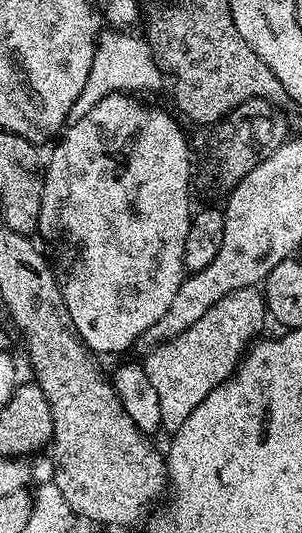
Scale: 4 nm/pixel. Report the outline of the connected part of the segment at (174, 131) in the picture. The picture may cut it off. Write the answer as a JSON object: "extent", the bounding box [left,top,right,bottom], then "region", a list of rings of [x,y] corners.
{"extent":[37,93,192,355],"region":[[[113,93],[112,95],[108,95],[102,99],[100,103],[96,103],[96,107],[92,107],[92,111],[88,111],[88,115],[73,118],[73,120],[65,126],[64,132],[57,138],[56,144],[58,144],[58,146],[50,153],[50,161],[48,157],[48,160],[44,165],[42,206],[40,207],[40,219],[38,220],[37,232],[39,234],[43,233],[43,235],[54,244],[55,257],[52,257],[52,261],[56,266],[58,285],[62,289],[64,303],[68,307],[68,315],[72,319],[72,323],[76,327],[80,339],[85,343],[86,348],[95,355],[101,355],[101,353],[122,353],[125,349],[130,348],[133,350],[138,337],[144,335],[144,331],[148,331],[148,327],[152,327],[152,323],[156,323],[156,319],[163,317],[172,307],[172,299],[176,296],[176,291],[180,291],[180,287],[184,280],[184,266],[182,263],[182,260],[184,259],[184,239],[188,239],[188,227],[190,226],[190,218],[192,216],[192,208],[190,209],[190,145],[186,142],[186,137],[182,134],[181,127],[178,126],[164,110],[157,109],[154,105],[145,105],[142,101],[145,100],[139,99],[137,96],[128,93]]]}

